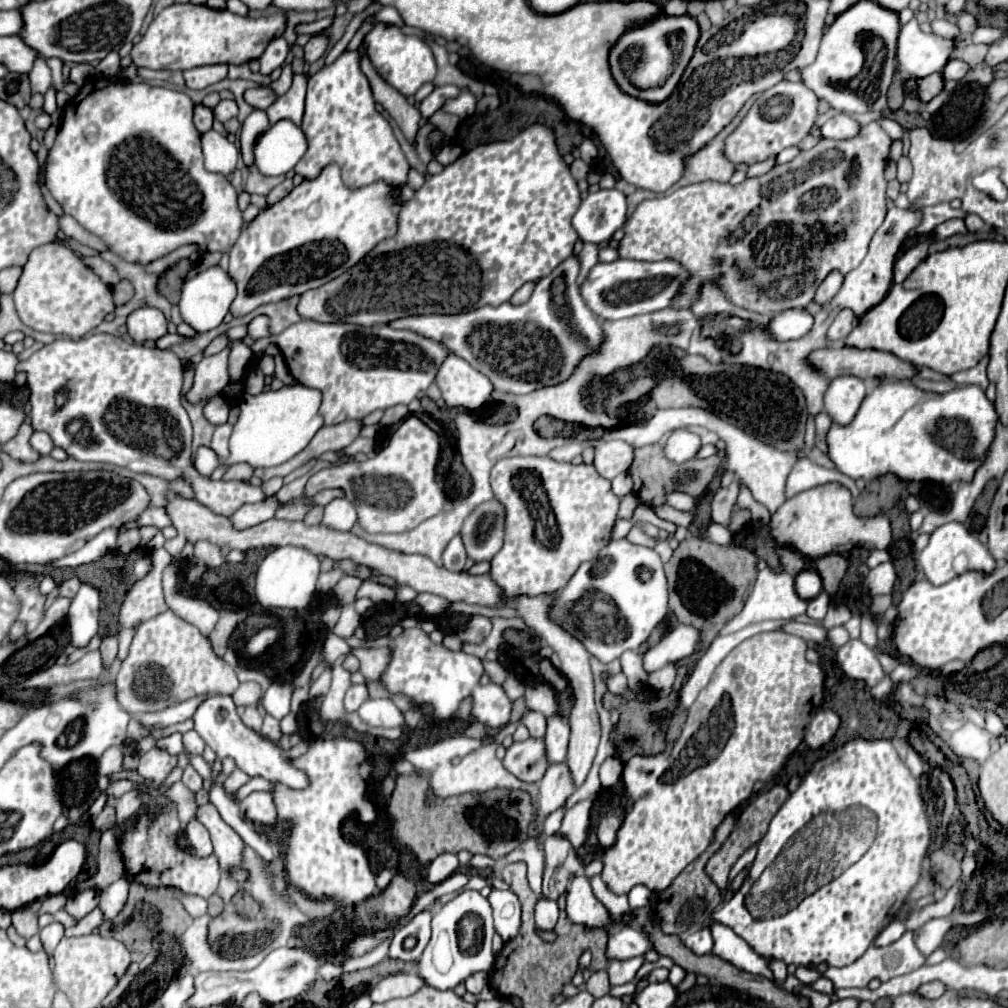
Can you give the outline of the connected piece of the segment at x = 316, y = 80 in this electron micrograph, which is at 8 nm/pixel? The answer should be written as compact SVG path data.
M358 50L342 52L334 64L324 66L308 80L302 132L308 138L308 152L294 170L304 178L316 178L326 164L336 162L348 188L360 188L376 180L394 186L404 186L408 182L410 166L388 120L376 112L368 80L360 72Z

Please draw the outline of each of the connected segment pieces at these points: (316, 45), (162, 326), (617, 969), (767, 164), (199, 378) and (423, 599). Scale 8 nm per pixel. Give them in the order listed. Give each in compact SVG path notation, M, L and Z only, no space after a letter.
M318 34L318 36L312 36L308 40L308 44L304 46L304 60L310 64L310 62L316 62L318 58L322 58L328 50L328 36L326 34Z
M144 306L144 308L138 308L134 310L130 316L128 316L128 334L132 336L134 342L142 344L146 340L158 340L166 334L166 318L160 310L156 308L150 308L150 306Z
M636 956L636 958L624 960L624 962L610 960L610 966L608 966L610 984L618 986L618 984L626 984L626 982L636 980L636 972L642 966L642 962L644 962L644 956Z
M770 156L770 160L762 160L758 164L752 164L748 168L748 178L754 178L754 176L762 176L766 172L770 172L770 168L776 166L776 156Z
M222 350L220 354L206 356L196 364L194 384L184 394L184 398L192 406L206 404L208 400L212 400L216 396L224 396L224 388L230 384L230 378L228 378L228 352L230 350Z
M428 592L420 594L414 602L416 602L416 604L422 608L422 612L428 614L428 616L436 616L436 614L444 612L444 610L448 608L448 604L450 604L446 598L440 598L440 596L434 596L434 594L428 594Z

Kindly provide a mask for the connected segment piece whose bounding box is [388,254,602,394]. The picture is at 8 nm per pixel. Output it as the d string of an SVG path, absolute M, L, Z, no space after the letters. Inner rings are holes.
M572 254L562 264L558 264L558 268L554 268L554 272L550 272L550 276L536 282L534 294L526 304L512 306L510 302L504 302L496 308L482 306L482 308L462 312L462 314L406 316L402 320L392 320L388 326L412 330L424 338L444 344L448 350L452 350L452 354L460 356L472 368L476 368L478 372L488 376L496 390L510 392L510 394L528 394L536 388L564 382L574 372L578 360L584 354L592 352L602 340L602 332L600 332L600 324L598 324L596 316L590 312L590 308L586 308L586 304L582 304L582 296L580 296L578 284L576 284L578 272L580 272L580 260L576 254Z

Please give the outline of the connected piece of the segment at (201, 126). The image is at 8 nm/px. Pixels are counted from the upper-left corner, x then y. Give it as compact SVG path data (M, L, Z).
M196 104L196 108L194 108L194 124L196 124L198 132L204 134L204 132L212 130L212 122L214 122L212 108L206 108L202 104Z

